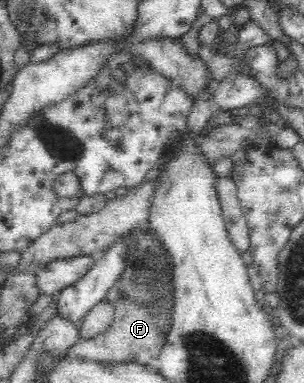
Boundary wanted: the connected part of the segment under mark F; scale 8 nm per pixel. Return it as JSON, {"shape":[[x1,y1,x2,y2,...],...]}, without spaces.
{"shape":[[155,240,154,248,146,254,145,260,135,267,133,282,145,286,150,291,149,301,141,301,131,293,121,292,120,298,114,304,114,317,111,326,101,334,81,343,70,346,66,351,69,356,78,356,95,361,137,361,140,364,156,363,162,346,165,344,169,329,172,327,174,309,175,284,171,260,168,260,167,249,163,248,161,240]]}

